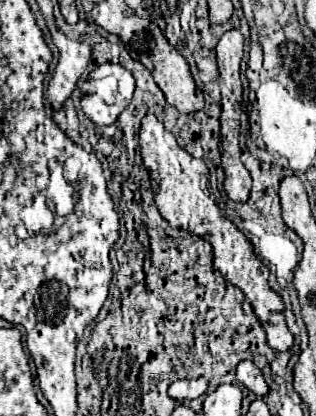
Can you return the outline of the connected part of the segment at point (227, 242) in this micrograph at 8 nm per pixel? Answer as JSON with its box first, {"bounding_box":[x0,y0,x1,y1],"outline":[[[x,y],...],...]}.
{"bounding_box":[138,115,294,351],"outline":[[[146,115],[142,119],[142,127],[140,127],[140,133],[138,133],[138,143],[140,143],[140,153],[142,153],[142,161],[144,161],[144,167],[148,169],[150,173],[150,181],[152,181],[152,193],[154,193],[154,203],[160,211],[160,215],[176,229],[186,229],[198,237],[202,237],[204,241],[208,241],[214,249],[214,267],[216,271],[222,273],[222,277],[236,285],[238,289],[242,289],[242,293],[246,295],[246,301],[252,305],[254,309],[254,315],[258,317],[260,325],[264,327],[266,331],[266,341],[268,345],[274,349],[274,351],[288,351],[292,345],[294,345],[294,337],[292,333],[288,331],[286,327],[286,321],[284,321],[284,303],[280,299],[278,293],[274,293],[270,287],[268,287],[268,267],[254,255],[254,249],[252,249],[252,243],[250,239],[228,219],[222,217],[218,205],[216,205],[216,197],[210,193],[208,180],[207,187],[204,187],[204,175],[208,178],[208,169],[204,165],[204,161],[198,161],[194,159],[192,155],[188,155],[184,149],[178,147],[176,143],[176,137],[164,129],[164,125],[154,117],[154,115]]]}

